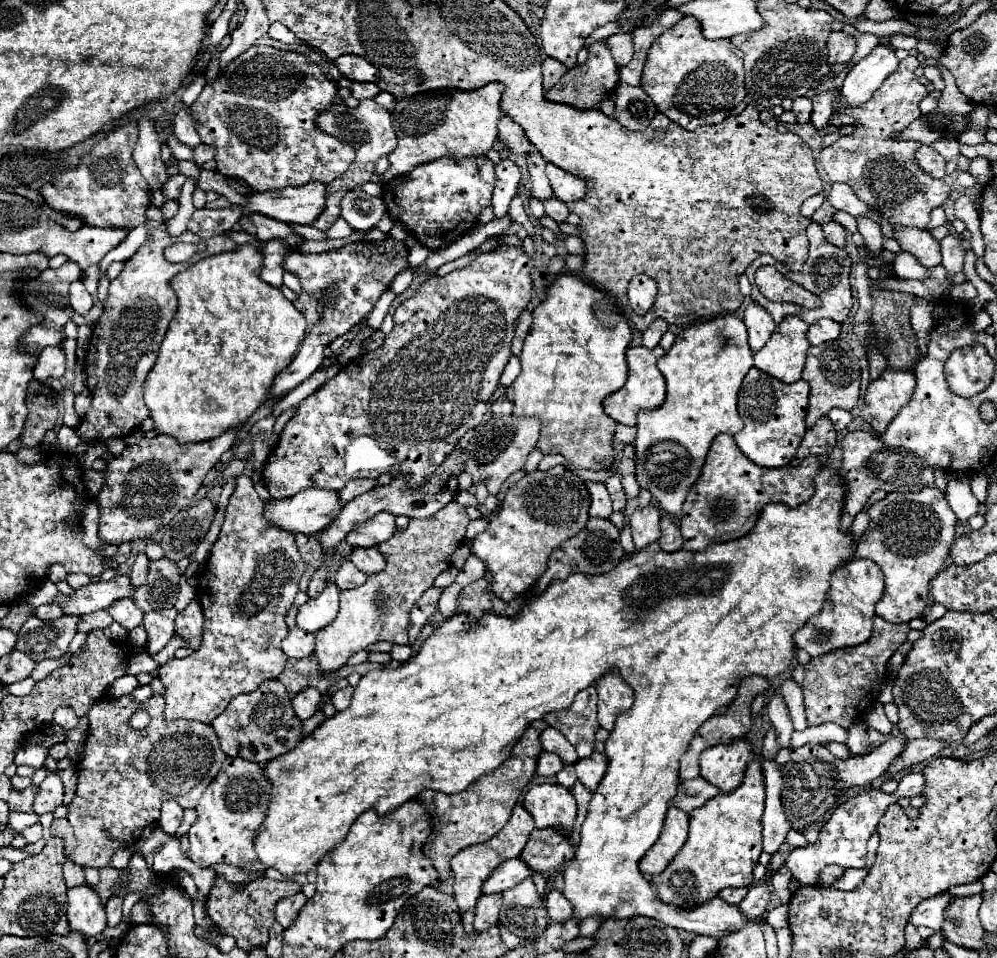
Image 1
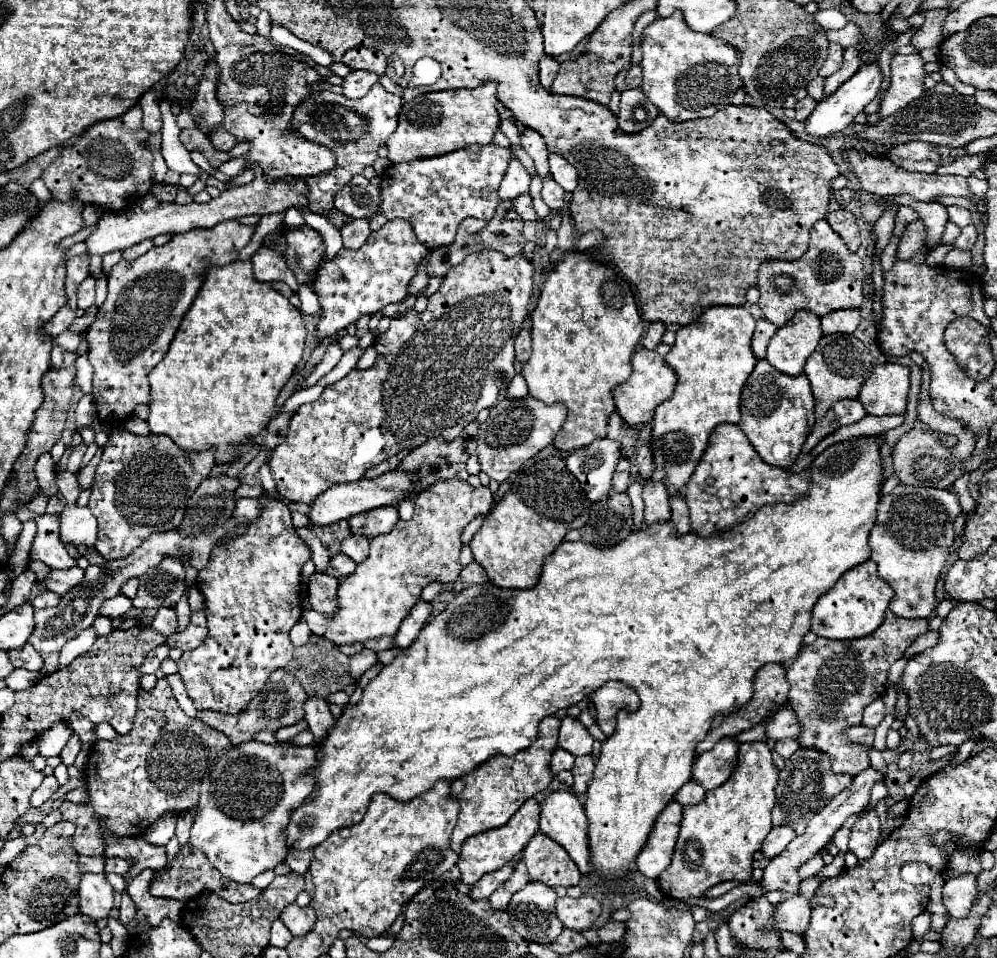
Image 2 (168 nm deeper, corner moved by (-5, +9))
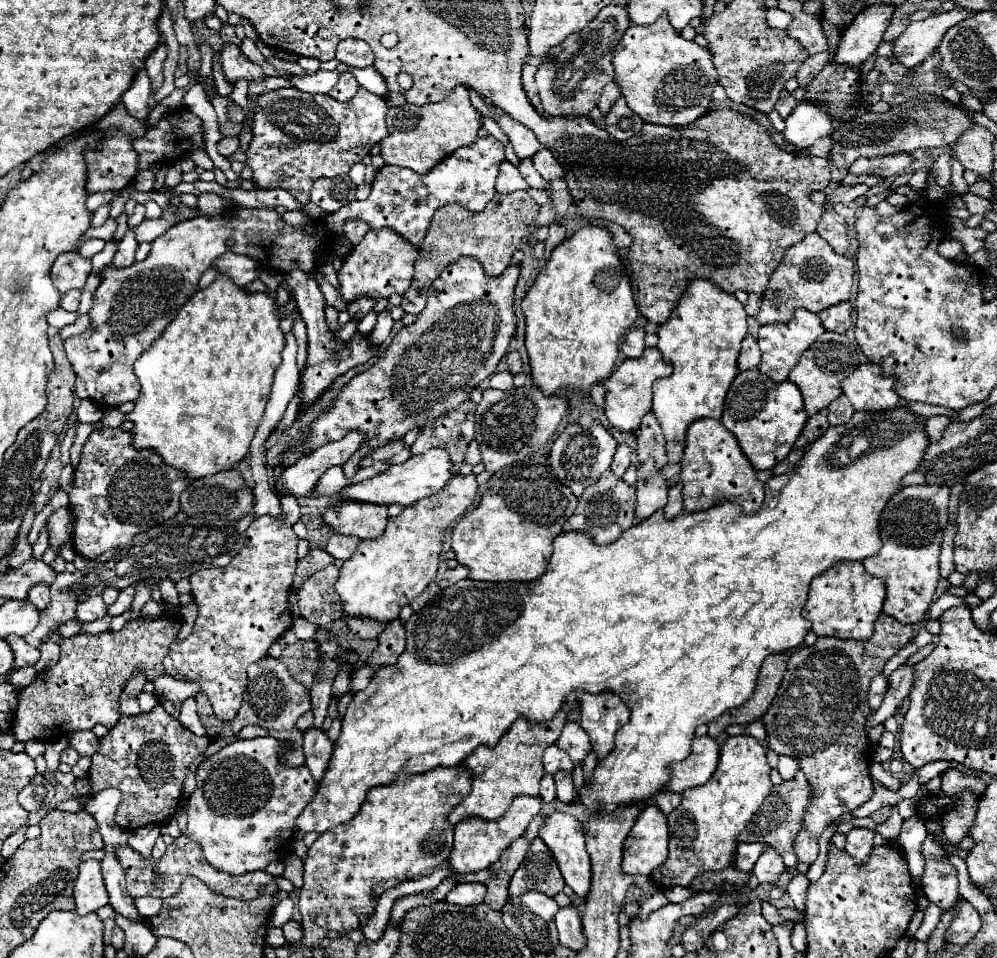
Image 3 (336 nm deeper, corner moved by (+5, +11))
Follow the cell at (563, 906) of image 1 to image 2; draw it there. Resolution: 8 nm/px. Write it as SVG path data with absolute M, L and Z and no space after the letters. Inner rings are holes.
M582 895L578 899L562 897L556 901L556 915L564 923L566 929L572 931L586 931L592 927L592 923L598 919L602 907L598 899L590 895Z

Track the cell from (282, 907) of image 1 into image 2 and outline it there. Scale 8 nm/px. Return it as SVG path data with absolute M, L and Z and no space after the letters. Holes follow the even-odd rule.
M296 903L288 905L282 911L282 917L280 917L280 921L290 929L290 933L294 937L302 937L302 935L310 933L310 929L314 927L314 919L316 919L316 913L310 905L308 907L298 907Z

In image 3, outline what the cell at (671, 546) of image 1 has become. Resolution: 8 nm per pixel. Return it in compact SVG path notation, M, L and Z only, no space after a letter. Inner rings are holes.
M672 485L668 491L668 503L664 507L664 515L666 519L672 519L680 513L682 513L682 491L680 491L680 485Z

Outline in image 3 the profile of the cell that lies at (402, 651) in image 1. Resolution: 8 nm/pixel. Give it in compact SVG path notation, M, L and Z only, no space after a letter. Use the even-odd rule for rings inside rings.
M364 663L360 669L356 669L354 671L354 675L352 675L352 691L356 693L356 691L362 691L362 689L366 689L368 687L368 683L370 683L370 679L372 679L372 669Z

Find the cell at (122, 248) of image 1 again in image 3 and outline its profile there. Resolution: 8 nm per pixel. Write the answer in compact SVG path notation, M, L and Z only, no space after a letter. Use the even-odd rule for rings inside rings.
M164 43L146 59L146 71L148 71L148 77L152 81L152 91L156 91L164 85L164 75L162 75L164 59L166 59L166 45Z

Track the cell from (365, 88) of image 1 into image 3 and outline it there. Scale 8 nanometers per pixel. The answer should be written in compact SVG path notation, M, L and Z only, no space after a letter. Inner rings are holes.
M344 71L344 73L340 73L338 83L334 85L334 89L328 95L334 97L336 101L348 101L348 99L352 99L352 95L356 95L358 89L360 89L360 85L358 85L356 77L350 71Z

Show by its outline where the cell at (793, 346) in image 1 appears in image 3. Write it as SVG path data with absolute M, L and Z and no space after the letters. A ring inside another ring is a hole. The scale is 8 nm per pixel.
M796 309L794 317L788 323L770 323L770 325L762 325L758 331L758 343L760 343L760 351L762 351L762 363L760 363L760 371L764 375L768 375L772 381L786 381L792 367L798 363L800 355L816 341L818 335L824 333L824 327L820 323L820 317L816 313L810 313L806 309Z

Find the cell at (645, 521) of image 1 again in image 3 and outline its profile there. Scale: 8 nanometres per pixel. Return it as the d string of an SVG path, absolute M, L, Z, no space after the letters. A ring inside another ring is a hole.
M648 459L638 467L638 483L636 483L636 515L640 519L650 517L654 511L664 509L668 495L666 479L662 479L660 469L654 459Z

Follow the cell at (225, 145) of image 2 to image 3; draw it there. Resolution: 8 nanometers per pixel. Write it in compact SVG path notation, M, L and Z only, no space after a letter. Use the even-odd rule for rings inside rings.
M222 137L218 141L218 151L224 157L230 157L238 149L238 137Z

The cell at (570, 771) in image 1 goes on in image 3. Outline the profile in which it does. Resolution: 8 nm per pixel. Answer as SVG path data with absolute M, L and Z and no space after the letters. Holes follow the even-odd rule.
M544 775L542 783L540 783L540 799L544 801L552 801L556 797L556 785L554 785L554 777L552 775Z

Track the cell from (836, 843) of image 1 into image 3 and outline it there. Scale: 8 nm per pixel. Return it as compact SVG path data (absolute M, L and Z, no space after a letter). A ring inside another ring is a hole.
M854 827L848 835L846 835L846 853L860 865L868 861L868 855L872 851L874 845L874 831L864 829L864 827Z

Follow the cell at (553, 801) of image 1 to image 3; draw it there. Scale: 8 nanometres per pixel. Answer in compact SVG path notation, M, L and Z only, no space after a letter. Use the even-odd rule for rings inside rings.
M554 811L552 815L548 815L540 827L540 839L548 845L548 849L554 853L554 859L562 871L562 877L566 881L566 885L572 887L572 891L580 897L586 897L588 887L590 887L590 857L586 853L586 843L584 843L584 827L582 823L562 811Z

